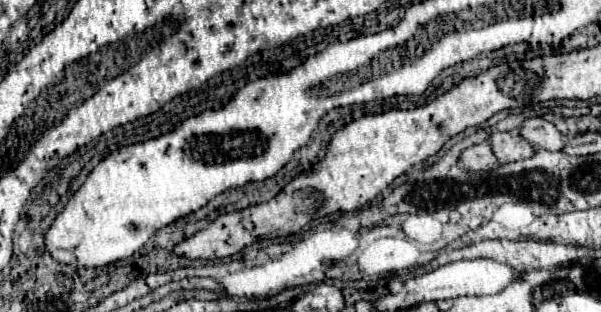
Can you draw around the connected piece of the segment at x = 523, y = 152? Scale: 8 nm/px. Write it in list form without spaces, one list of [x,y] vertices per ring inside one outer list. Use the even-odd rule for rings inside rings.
[[[495,132],[491,134],[491,146],[501,164],[527,160],[535,154],[535,148],[519,132]]]

